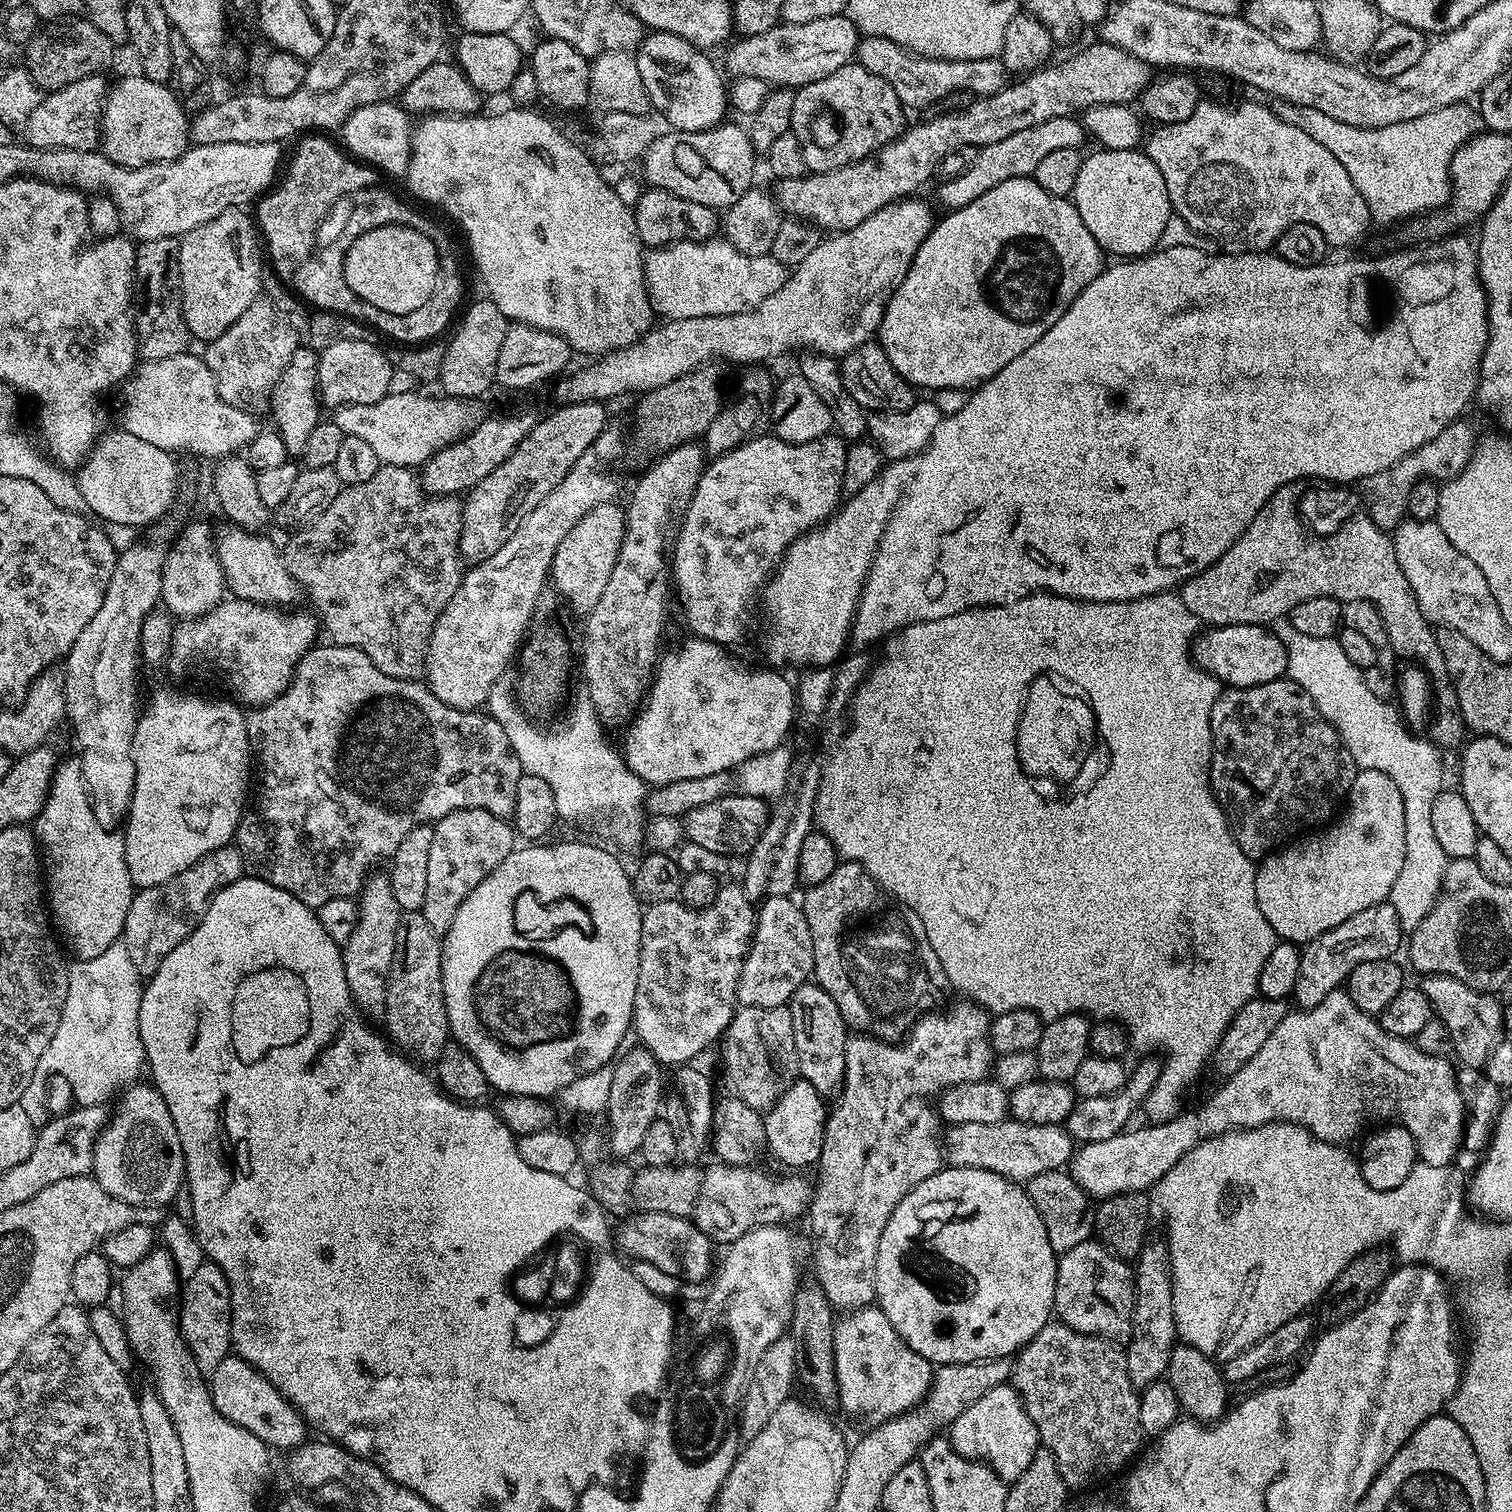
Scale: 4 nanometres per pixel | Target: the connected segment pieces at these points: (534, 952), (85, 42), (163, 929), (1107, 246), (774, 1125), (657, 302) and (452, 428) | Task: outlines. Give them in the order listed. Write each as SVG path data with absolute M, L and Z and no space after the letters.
M547 844L517 847L468 895L466 902L462 902L452 923L452 930L442 936L442 990L446 998L451 1039L474 1054L489 1085L495 1091L497 1088L504 1096L552 1098L552 1095L560 1094L575 1079L604 1065L611 1065L621 1051L620 1043L624 1035L627 1032L629 1035L633 1027L634 990L638 987L638 954L642 942L642 905L632 889L629 869L624 869L623 862L614 853L596 844Z
M76 18L71 22L60 22L47 32L41 30L26 46L28 61L26 67L34 82L45 93L57 92L70 82L78 82L87 76L103 73L108 59L112 56L114 43L106 34L98 30L87 18Z
M235 846L219 848L211 852L209 856L203 856L194 866L182 870L182 874L178 874L161 884L139 889L133 895L130 910L126 914L122 943L126 946L126 950L130 950L130 962L134 962L134 966L140 971L141 977L151 978L155 974L162 958L166 958L166 954L170 954L170 950L174 950L174 946L181 944L199 926L206 914L209 902L223 888L241 879L245 872L244 860L240 857L240 851Z
M1105 148L1096 150L1093 156L1085 155L1070 199L1082 216L1086 230L1094 234L1105 253L1112 255L1113 252L1116 258L1149 255L1161 243L1159 240L1168 228L1168 219L1174 216L1166 182L1158 166L1154 166L1147 151L1135 148Z
M793 1079L777 1097L775 1104L763 1113L762 1119L767 1151L772 1151L788 1167L785 1169L811 1169L819 1161L824 1137L826 1100L818 1094L818 1090L814 1090L814 1086L810 1086L810 1082Z
M683 240L677 244L667 244L665 248L653 248L644 257L644 285L648 291L648 301L652 303L653 313L665 321L682 318L710 318L711 316L730 316L754 310L758 302L770 298L790 275L789 265L778 262L772 255L747 256L734 250L727 240Z
M416 390L406 394L389 392L373 404L344 404L335 409L334 422L345 436L366 442L366 446L378 454L381 465L415 469L448 444L456 443L474 424L472 408L468 405L471 403L437 396L419 396Z

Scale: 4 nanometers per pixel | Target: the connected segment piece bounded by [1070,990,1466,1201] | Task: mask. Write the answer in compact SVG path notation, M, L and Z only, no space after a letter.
M1337 990L1326 994L1326 998L1322 998L1322 1002L1318 1002L1318 1006L1313 1008L1301 1008L1299 1010L1289 1010L1286 1018L1282 1018L1282 1022L1278 1022L1278 1027L1274 1030L1274 1034L1270 1034L1270 1038L1266 1038L1266 1042L1262 1045L1262 1050L1258 1050L1258 1054L1254 1054L1254 1058L1250 1058L1250 1062L1246 1062L1246 1066L1242 1066L1242 1070L1238 1070L1233 1076L1227 1077L1223 1081L1224 1085L1217 1090L1216 1094L1197 1112L1186 1112L1178 1114L1173 1118L1167 1119L1165 1122L1152 1122L1149 1128L1136 1128L1120 1132L1114 1138L1106 1138L1106 1142L1090 1142L1075 1149L1074 1155L1070 1161L1070 1171L1074 1182L1078 1182L1078 1186L1082 1186L1082 1190L1086 1190L1086 1194L1095 1198L1097 1201L1105 1200L1111 1196L1118 1194L1126 1194L1127 1192L1147 1193L1149 1190L1155 1189L1156 1184L1161 1180L1167 1172L1175 1166L1178 1161L1184 1157L1190 1150L1194 1150L1194 1146L1204 1143L1204 1141L1221 1136L1223 1132L1231 1132L1241 1128L1257 1128L1263 1124L1275 1124L1277 1122L1287 1122L1289 1124L1297 1124L1299 1128L1305 1128L1307 1132L1311 1132L1313 1136L1317 1136L1320 1140L1325 1140L1327 1144L1337 1146L1347 1145L1347 1140L1352 1140L1356 1135L1359 1137L1367 1124L1375 1125L1377 1122L1391 1122L1400 1124L1406 1130L1410 1130L1410 1134L1416 1143L1416 1155L1423 1163L1430 1166L1449 1167L1453 1163L1452 1160L1459 1152L1462 1152L1464 1142L1464 1117L1466 1115L1466 1105L1464 1102L1464 1094L1458 1083L1458 1072L1454 1067L1453 1061L1444 1056L1431 1056L1426 1054L1412 1040L1403 1040L1400 1036L1390 1034L1382 1028L1379 1019L1374 1016L1367 1016L1362 1010L1358 1010L1358 1006L1354 1006L1354 1002L1348 997L1347 991Z

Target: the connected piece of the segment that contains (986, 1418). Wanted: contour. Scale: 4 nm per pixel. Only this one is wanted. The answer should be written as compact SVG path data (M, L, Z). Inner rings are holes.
M1011 1383L994 1386L994 1390L978 1398L970 1410L962 1410L947 1429L946 1436L959 1456L988 1465L1006 1482L1017 1480L1042 1447L1038 1430Z

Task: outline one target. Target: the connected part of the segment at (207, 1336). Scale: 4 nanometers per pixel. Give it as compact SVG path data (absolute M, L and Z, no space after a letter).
M203 1262L193 1270L182 1284L180 1294L180 1332L184 1335L190 1354L198 1362L200 1371L210 1374L233 1351L232 1299L230 1282L219 1266Z

